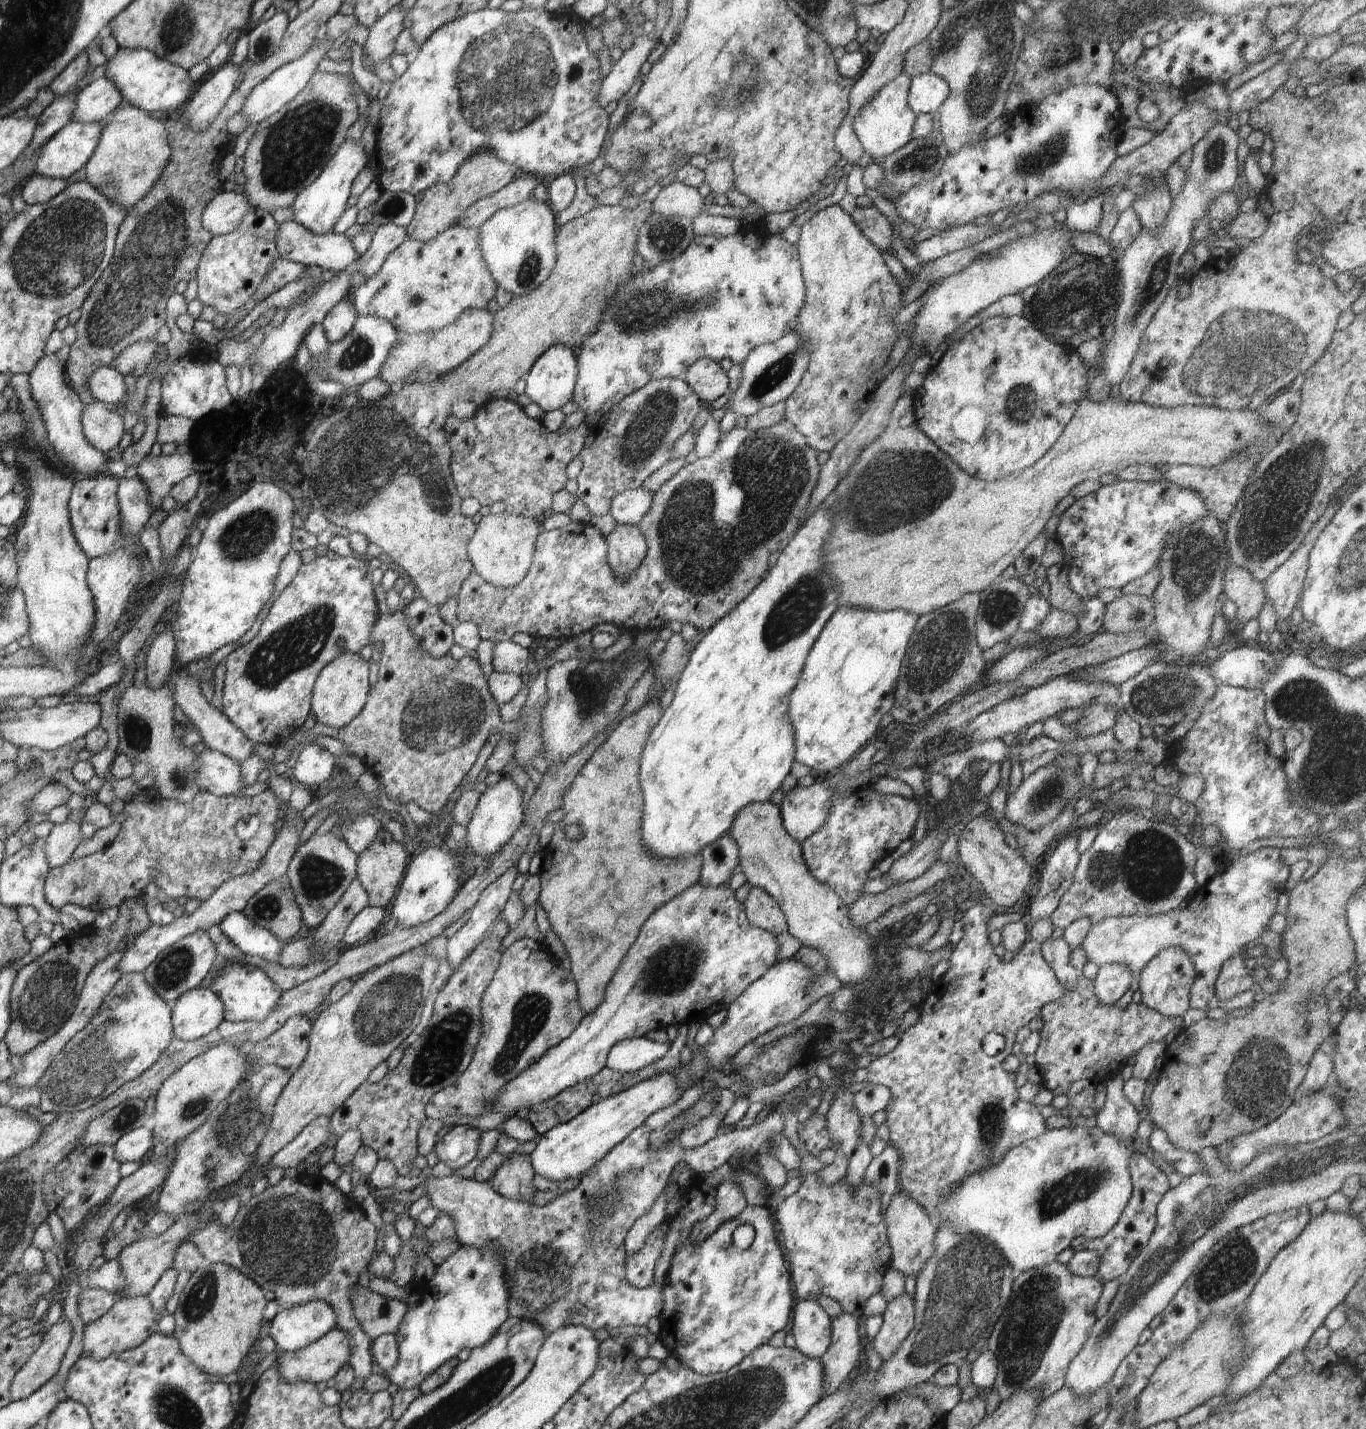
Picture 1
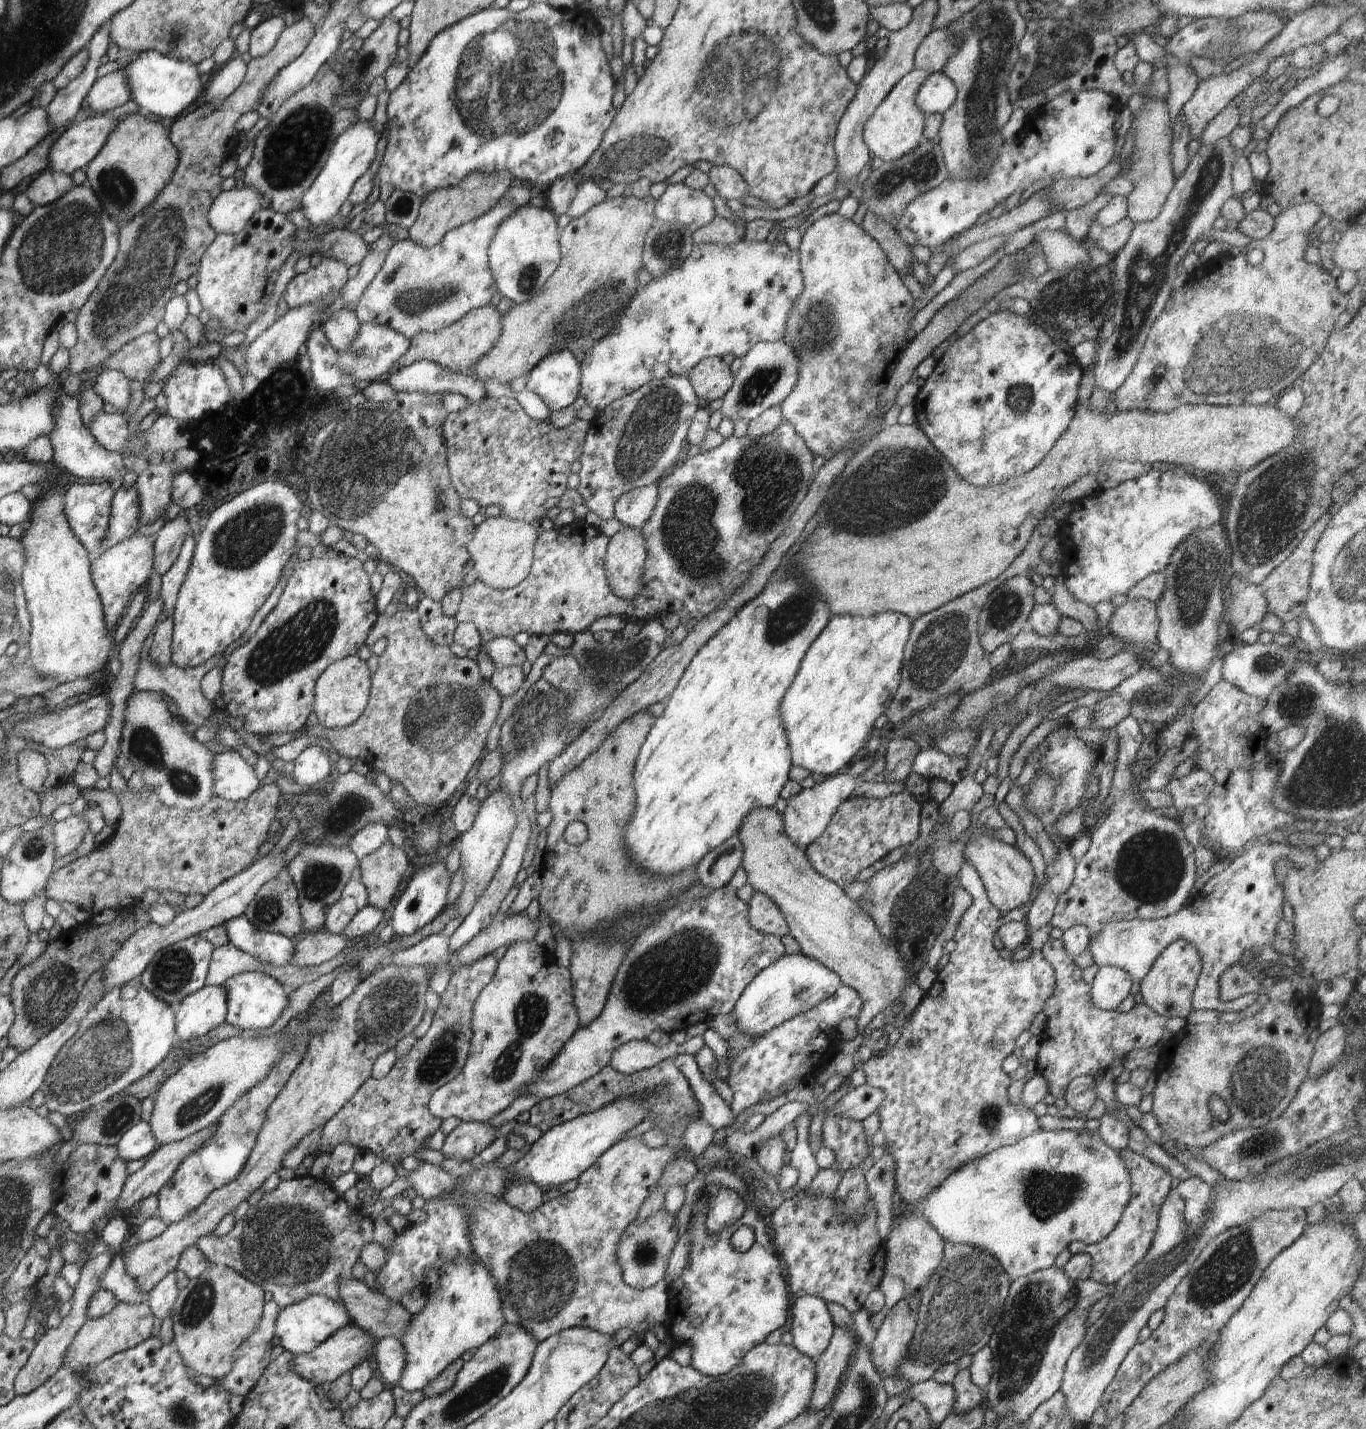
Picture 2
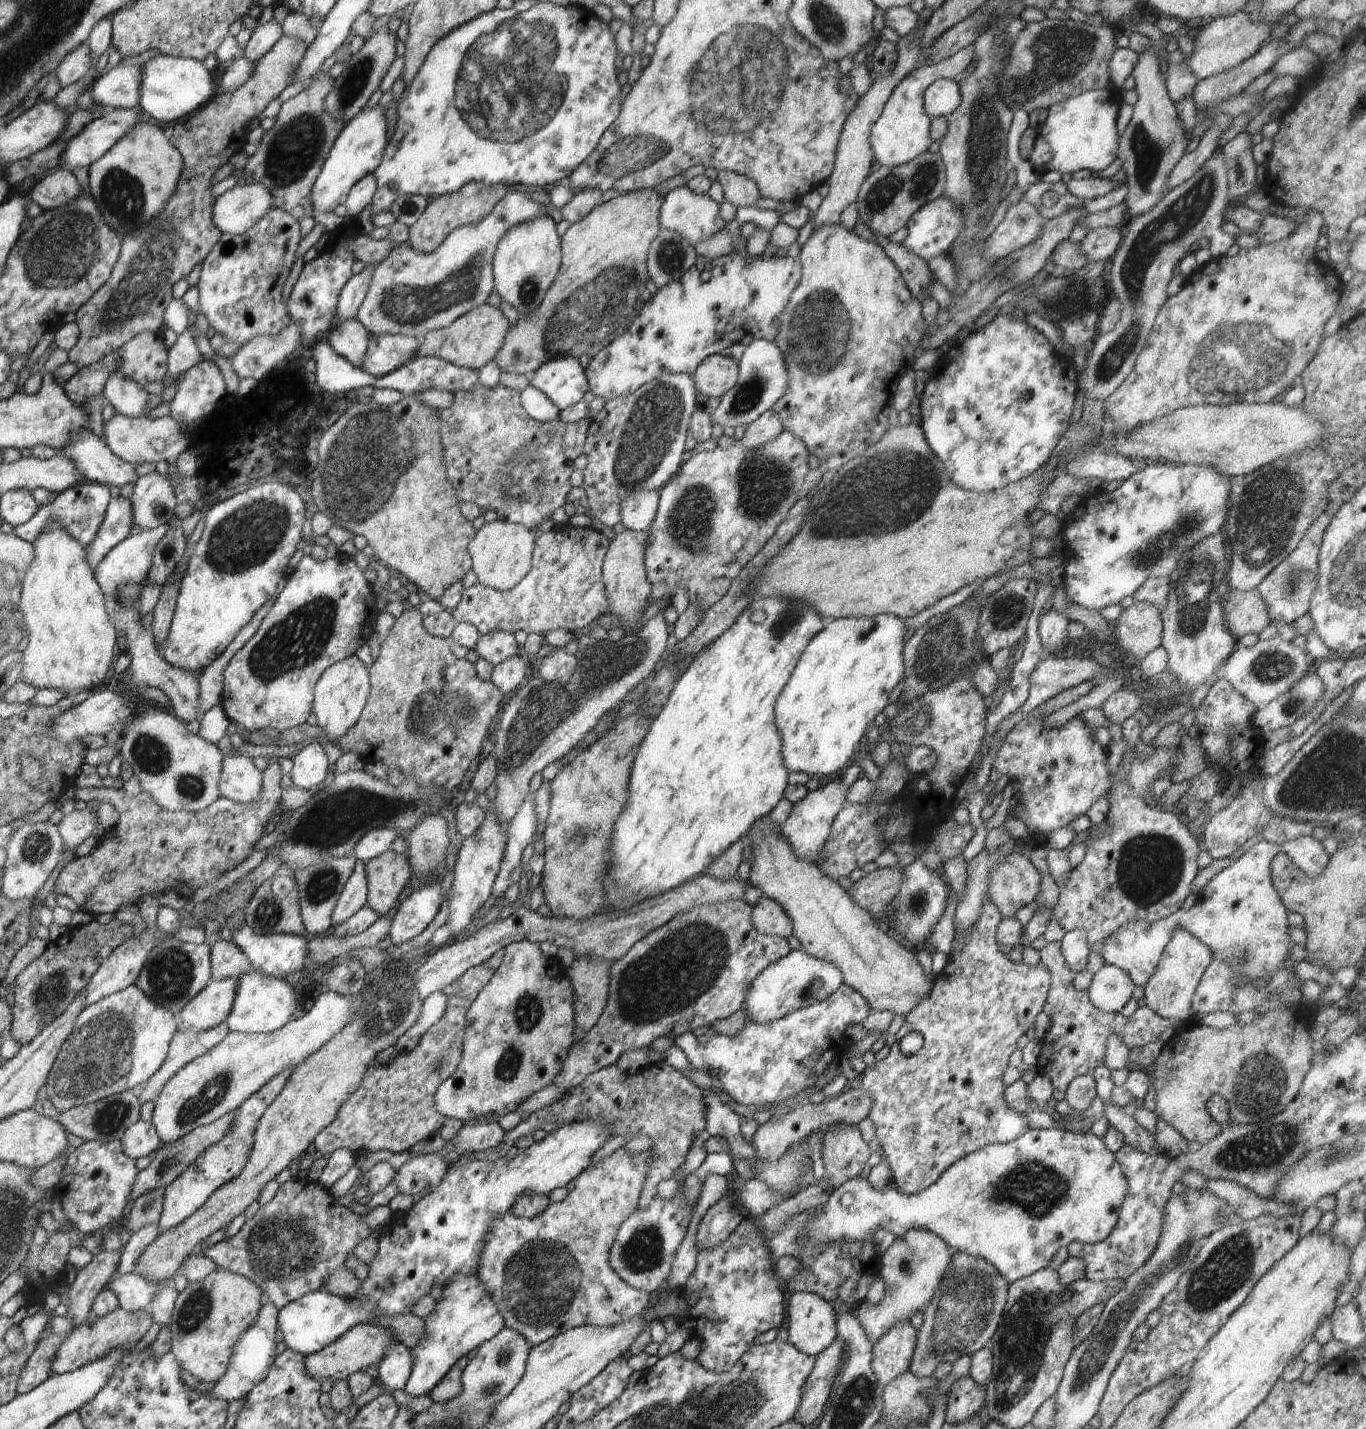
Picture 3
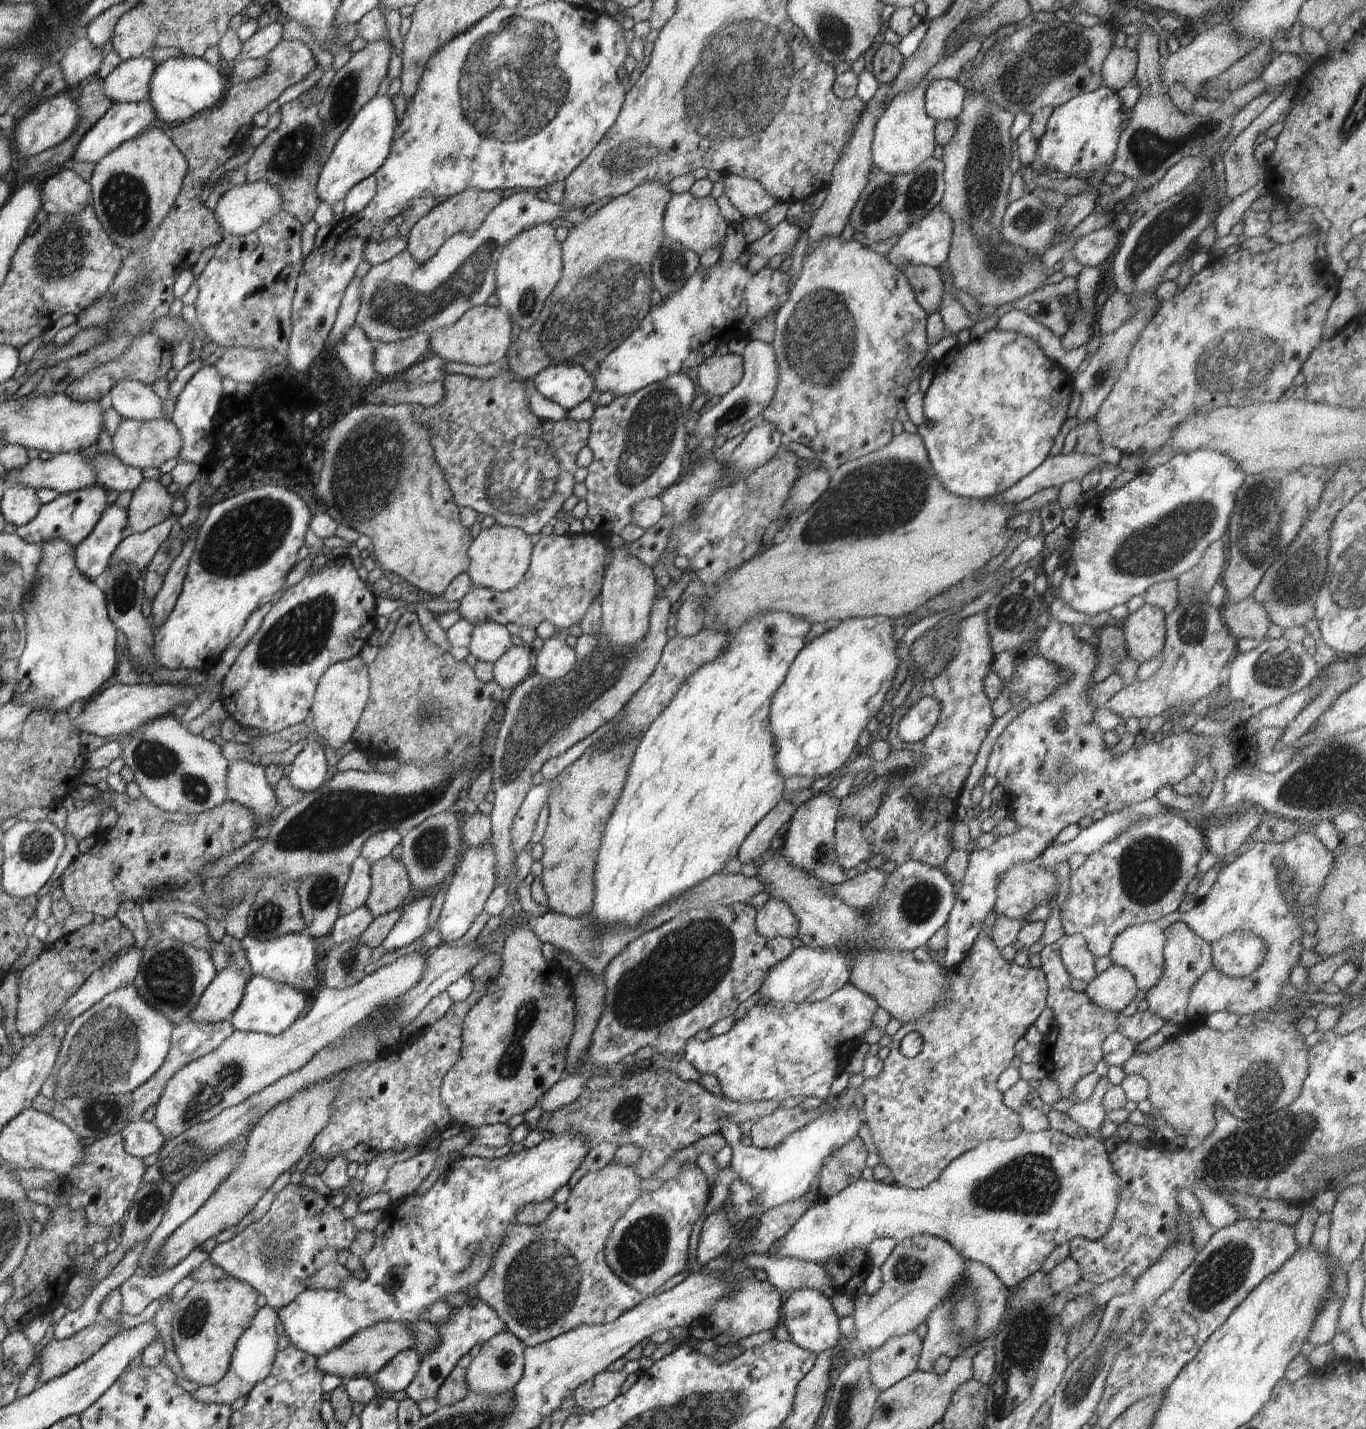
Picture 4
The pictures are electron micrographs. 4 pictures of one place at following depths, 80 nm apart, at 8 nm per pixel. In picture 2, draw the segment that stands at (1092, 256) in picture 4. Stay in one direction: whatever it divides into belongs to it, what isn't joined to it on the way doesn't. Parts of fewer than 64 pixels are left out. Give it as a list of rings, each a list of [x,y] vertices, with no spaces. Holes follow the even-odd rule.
[[[1096,215],[1094,217],[1095,219],[1090,223],[1087,233],[1090,240],[1092,240],[1098,248],[1102,248],[1115,256],[1128,242],[1136,222],[1130,220],[1130,217],[1126,216],[1112,226],[1103,227],[1096,220]]]

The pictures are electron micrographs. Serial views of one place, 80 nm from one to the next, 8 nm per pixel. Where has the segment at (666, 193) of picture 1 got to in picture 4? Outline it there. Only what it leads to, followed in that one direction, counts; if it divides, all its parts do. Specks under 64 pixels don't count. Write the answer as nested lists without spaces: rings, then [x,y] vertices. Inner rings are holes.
[[[689,192],[673,194],[663,214],[664,234],[683,244],[688,250],[693,250],[698,256],[703,250],[714,245],[725,244],[726,228],[730,225],[718,208],[716,200],[708,195],[704,198],[692,196]]]

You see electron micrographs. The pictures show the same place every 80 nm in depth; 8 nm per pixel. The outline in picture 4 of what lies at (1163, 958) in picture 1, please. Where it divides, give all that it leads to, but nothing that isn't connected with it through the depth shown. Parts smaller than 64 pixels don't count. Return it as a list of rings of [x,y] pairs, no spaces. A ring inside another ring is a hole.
[[[1184,923],[1171,924],[1165,930],[1163,971],[1156,984],[1147,991],[1148,1010],[1169,1023],[1182,1024],[1188,1017],[1189,994],[1193,984],[1212,968],[1211,944],[1200,938]]]

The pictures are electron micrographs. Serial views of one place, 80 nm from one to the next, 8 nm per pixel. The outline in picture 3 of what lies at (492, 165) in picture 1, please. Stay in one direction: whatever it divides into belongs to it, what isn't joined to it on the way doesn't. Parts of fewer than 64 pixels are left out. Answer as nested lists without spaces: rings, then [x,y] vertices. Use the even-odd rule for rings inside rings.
[[[482,181],[467,182],[459,191],[430,198],[429,205],[422,212],[422,216],[409,228],[408,244],[424,254],[434,252],[444,242],[446,235],[455,228],[479,223],[488,216],[499,200],[507,195],[504,183],[487,185]]]

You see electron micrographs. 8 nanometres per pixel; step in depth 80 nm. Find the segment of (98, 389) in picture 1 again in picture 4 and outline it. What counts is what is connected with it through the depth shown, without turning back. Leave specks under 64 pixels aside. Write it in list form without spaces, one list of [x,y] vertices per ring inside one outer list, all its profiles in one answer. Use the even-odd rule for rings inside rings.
[[[120,381],[109,390],[111,407],[121,418],[149,421],[164,416],[163,399],[158,397],[150,385],[138,381]]]

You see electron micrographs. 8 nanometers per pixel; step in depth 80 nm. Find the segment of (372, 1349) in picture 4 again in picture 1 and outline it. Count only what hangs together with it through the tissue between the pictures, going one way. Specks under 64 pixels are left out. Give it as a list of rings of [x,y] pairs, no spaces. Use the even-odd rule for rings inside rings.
[[[334,1327],[322,1338],[315,1340],[306,1348],[296,1352],[280,1351],[277,1352],[277,1371],[278,1374],[289,1383],[312,1383],[318,1384],[322,1380],[330,1380],[340,1370],[343,1364],[349,1362],[351,1346],[349,1338],[345,1332]]]

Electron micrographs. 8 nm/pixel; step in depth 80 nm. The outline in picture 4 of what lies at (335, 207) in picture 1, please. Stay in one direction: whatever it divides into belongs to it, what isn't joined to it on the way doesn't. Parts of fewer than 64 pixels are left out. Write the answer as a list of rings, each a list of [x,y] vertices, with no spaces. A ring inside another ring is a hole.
[[[386,95],[372,97],[354,116],[350,126],[339,136],[333,151],[325,160],[315,184],[314,194],[326,204],[340,202],[362,179],[372,177],[385,163],[390,152],[395,128],[399,123],[394,113],[392,98]]]

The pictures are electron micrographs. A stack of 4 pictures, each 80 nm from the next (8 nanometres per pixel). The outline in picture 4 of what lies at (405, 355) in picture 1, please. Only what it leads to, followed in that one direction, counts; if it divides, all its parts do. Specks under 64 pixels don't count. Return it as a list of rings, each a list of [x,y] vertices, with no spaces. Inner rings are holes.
[[[478,305],[467,310],[456,324],[431,333],[428,354],[439,356],[448,362],[463,362],[472,366],[486,366],[498,362],[511,345],[512,318],[501,307]]]

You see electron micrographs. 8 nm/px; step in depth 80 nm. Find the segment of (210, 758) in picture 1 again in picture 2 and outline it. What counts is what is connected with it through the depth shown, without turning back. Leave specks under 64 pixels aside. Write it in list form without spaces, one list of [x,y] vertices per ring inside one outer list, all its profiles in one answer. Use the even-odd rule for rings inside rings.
[[[236,751],[213,756],[213,791],[227,801],[246,800],[259,786],[260,780]]]

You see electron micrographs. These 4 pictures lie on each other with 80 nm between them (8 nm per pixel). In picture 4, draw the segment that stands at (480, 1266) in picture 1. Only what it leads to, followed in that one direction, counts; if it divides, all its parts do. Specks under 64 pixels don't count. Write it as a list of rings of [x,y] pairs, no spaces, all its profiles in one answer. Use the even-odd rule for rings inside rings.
[[[474,1285],[463,1288],[462,1292],[471,1298],[470,1304],[452,1307],[448,1321],[436,1325],[440,1343],[430,1352],[420,1355],[416,1374],[405,1388],[407,1397],[414,1402],[418,1402],[422,1398],[434,1397],[444,1380],[446,1380],[446,1377],[458,1364],[460,1357],[466,1356],[478,1342],[486,1342],[498,1333],[506,1330],[504,1321],[498,1316],[497,1312],[494,1312],[493,1308],[490,1308],[489,1304],[486,1304],[478,1296],[477,1288]]]

